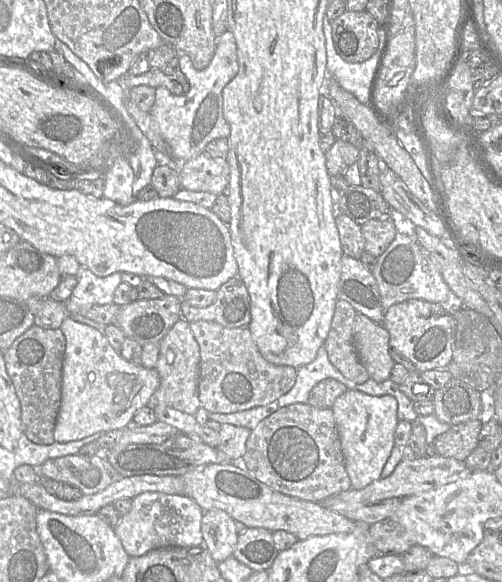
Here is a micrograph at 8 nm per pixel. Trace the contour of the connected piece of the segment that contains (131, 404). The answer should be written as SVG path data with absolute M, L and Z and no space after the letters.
M70 316L63 320L60 329L66 339L66 349L62 366L61 403L54 429L55 441L66 443L81 440L98 432L124 429L133 424L135 413L153 403L153 394L160 385L157 370L128 362L112 348L103 331L79 323Z

